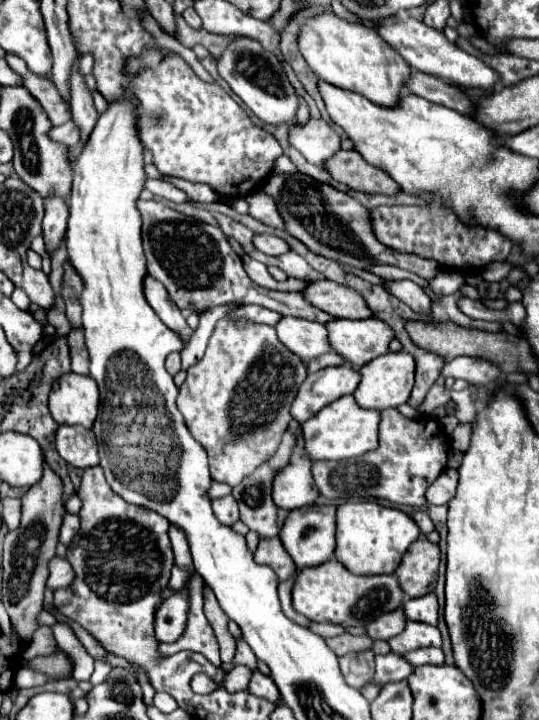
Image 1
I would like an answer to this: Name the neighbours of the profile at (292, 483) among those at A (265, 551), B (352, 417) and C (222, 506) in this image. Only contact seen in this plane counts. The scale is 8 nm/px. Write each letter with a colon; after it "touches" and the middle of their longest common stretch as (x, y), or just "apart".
A: apart
B: touches (303, 445)
C: apart

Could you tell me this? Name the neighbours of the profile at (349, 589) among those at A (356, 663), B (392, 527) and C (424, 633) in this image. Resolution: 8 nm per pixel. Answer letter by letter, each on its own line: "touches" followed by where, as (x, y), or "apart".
A: apart
B: touches (357, 573)
C: apart

